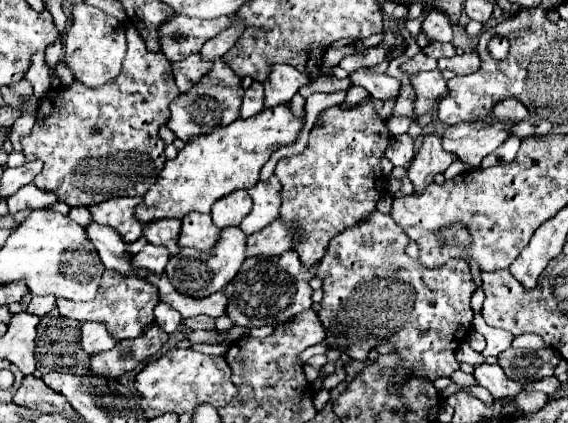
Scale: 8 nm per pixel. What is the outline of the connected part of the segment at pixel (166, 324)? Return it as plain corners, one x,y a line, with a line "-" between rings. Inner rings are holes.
160,302
160,304
154,306
154,316
156,316
156,324
158,324
164,332
168,332
168,334
176,332
176,328
178,328
180,322
182,322
182,316
180,316
172,306
168,306
168,304
164,304
164,302

